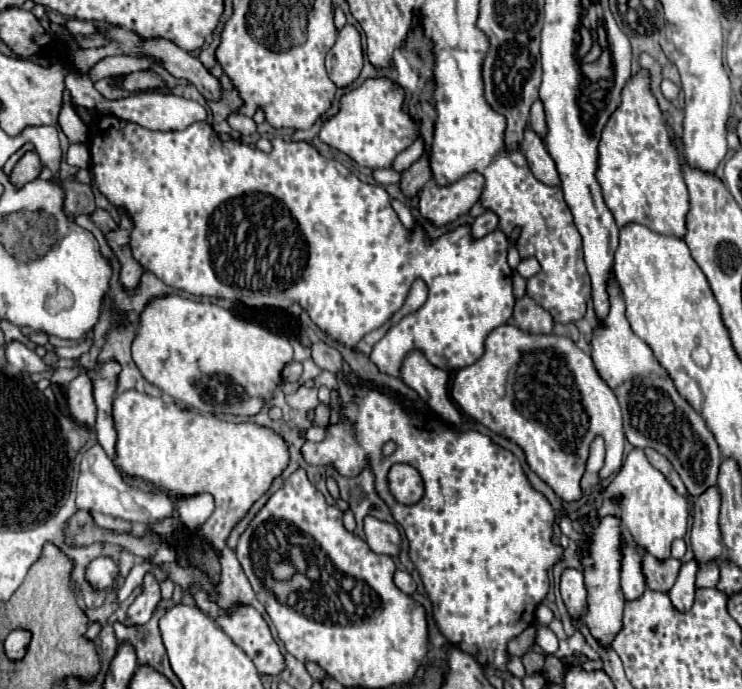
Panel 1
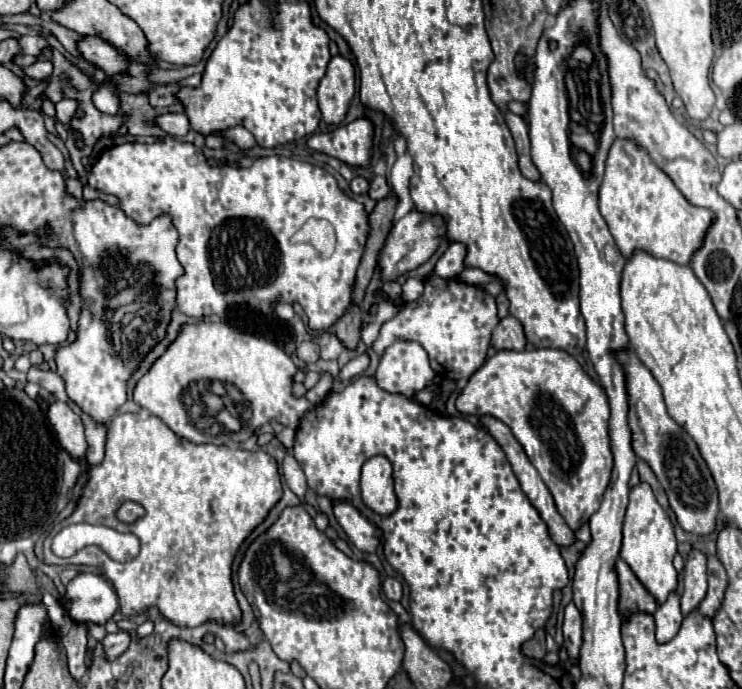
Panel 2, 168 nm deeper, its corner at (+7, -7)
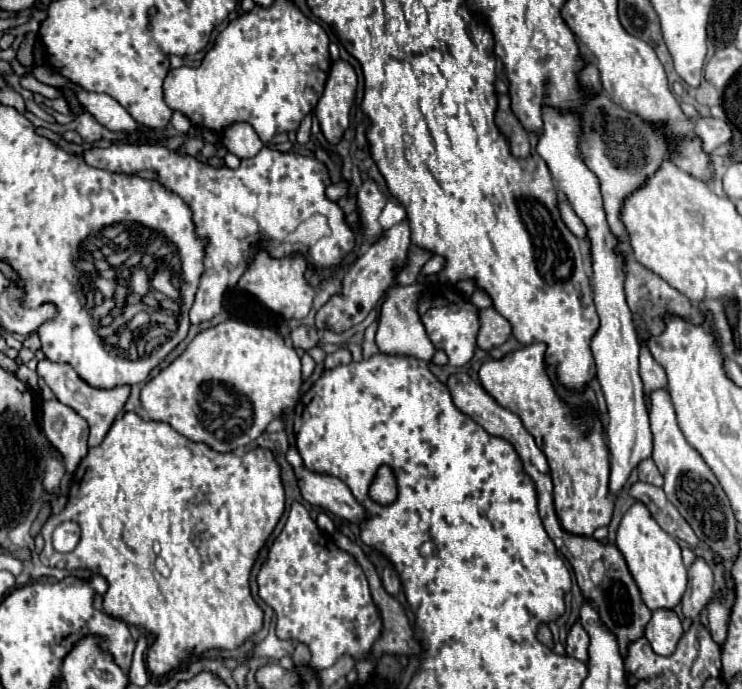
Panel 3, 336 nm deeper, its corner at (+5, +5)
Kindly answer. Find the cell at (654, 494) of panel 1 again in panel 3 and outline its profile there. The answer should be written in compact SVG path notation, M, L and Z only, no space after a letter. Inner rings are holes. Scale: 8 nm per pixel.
M633 504L623 516L617 530L617 548L621 550L627 568L639 586L641 598L651 612L659 608L673 610L681 602L687 588L687 568L681 560L681 548L673 536L661 530L645 504Z

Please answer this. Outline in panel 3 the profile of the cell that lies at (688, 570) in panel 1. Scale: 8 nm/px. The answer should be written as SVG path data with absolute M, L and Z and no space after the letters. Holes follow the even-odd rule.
M653 612L645 628L645 638L659 656L671 656L683 636L683 626L675 612Z

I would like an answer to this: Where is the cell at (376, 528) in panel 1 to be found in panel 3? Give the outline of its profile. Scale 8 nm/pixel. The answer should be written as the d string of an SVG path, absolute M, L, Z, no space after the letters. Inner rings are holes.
M295 446L287 450L287 462L293 466L301 496L313 506L321 506L323 510L333 512L335 516L341 516L345 520L363 520L365 510L363 506L353 498L347 484L335 476L311 472L305 468L303 458Z

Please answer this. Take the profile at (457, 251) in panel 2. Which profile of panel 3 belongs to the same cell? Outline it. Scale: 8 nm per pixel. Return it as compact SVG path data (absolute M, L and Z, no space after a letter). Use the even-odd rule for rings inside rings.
M431 256L431 260L421 268L421 278L437 274L441 268L443 268L443 258L441 256Z

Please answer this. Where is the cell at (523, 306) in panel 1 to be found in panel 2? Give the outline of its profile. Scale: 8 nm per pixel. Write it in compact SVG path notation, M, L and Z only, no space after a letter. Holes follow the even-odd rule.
M505 316L493 330L493 346L497 350L525 350L527 336L523 324L515 316Z

